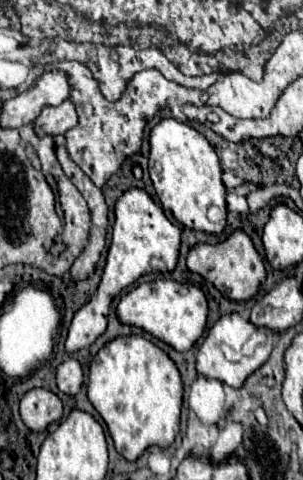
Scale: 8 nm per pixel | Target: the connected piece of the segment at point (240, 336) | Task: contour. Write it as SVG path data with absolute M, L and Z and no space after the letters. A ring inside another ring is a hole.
M238 312L220 316L218 322L208 330L208 336L196 354L196 370L202 376L216 378L232 388L240 388L244 380L268 360L272 352L274 336L276 334L272 330L254 326Z

